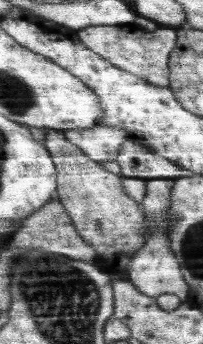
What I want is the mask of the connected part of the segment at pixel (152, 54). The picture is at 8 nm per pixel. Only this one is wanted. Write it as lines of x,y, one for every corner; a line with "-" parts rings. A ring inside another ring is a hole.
134,23
120,25
93,25
79,31
82,43
87,48
105,56
114,66
140,76
158,87
169,86
169,55
176,45
177,29
159,25
156,30
148,32

